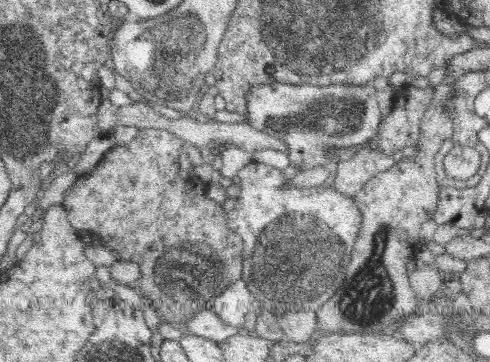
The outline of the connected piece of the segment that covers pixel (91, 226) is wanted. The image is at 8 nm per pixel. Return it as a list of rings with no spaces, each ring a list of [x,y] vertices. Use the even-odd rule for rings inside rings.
[[[140,128],[137,136],[129,143],[123,146],[114,146],[105,154],[102,162],[97,166],[97,170],[86,174],[79,173],[79,178],[70,187],[63,196],[63,207],[67,212],[69,223],[76,229],[82,231],[90,231],[97,234],[104,245],[108,246],[150,246],[150,262],[142,260],[140,254],[132,254],[132,260],[140,264],[140,288],[144,296],[148,296],[147,300],[151,300],[151,306],[156,308],[172,308],[172,312],[180,312],[180,320],[188,320],[188,316],[193,313],[200,312],[203,309],[212,309],[213,300],[216,296],[220,296],[228,285],[233,281],[242,280],[242,256],[244,241],[240,235],[232,232],[227,225],[227,214],[222,209],[222,204],[218,203],[206,196],[206,183],[202,182],[197,176],[190,179],[182,179],[178,175],[180,171],[179,156],[184,147],[184,142],[177,136],[163,128]]]

